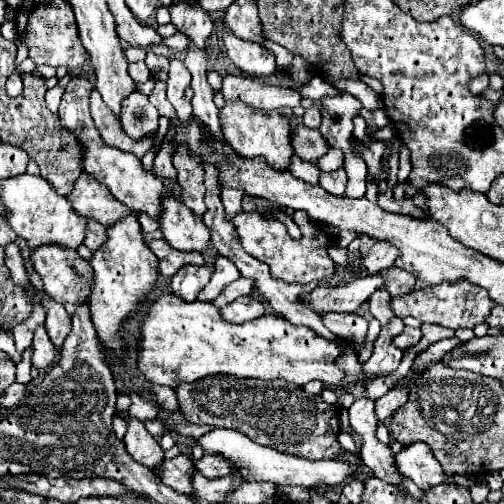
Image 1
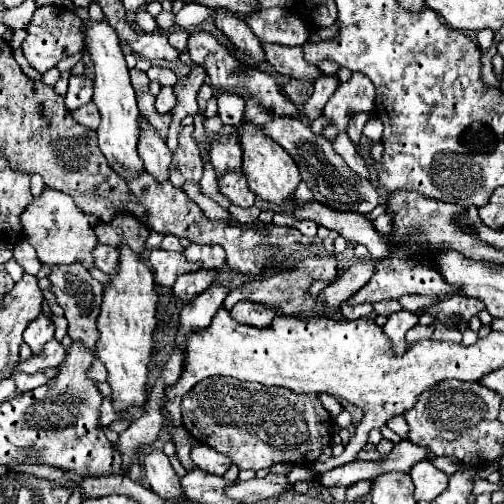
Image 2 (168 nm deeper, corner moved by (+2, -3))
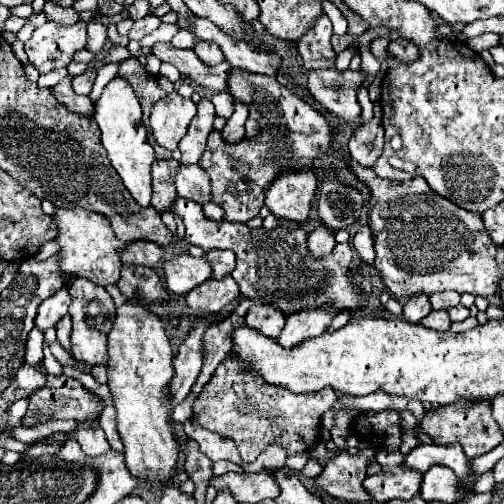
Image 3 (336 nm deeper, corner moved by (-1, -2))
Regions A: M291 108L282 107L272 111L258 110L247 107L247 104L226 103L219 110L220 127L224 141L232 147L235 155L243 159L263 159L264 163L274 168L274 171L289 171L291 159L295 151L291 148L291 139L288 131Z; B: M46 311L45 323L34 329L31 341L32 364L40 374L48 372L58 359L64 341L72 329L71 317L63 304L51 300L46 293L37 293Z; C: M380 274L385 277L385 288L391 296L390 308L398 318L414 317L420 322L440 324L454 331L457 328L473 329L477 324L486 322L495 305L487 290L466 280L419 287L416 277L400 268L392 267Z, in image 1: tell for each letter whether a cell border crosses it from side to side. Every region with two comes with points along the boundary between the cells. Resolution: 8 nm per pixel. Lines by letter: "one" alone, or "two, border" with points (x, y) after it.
A: one
B: two, border (42, 325), (45, 327), (51, 344), (58, 351)
C: two, border (419, 287), (409, 294), (391, 297)

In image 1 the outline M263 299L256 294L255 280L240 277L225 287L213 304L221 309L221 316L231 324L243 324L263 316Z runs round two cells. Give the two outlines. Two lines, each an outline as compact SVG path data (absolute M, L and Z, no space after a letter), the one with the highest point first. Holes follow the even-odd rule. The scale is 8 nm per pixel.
M240 277L238 280L231 282L230 285L227 285L225 291L213 300L213 304L222 309L225 308L226 305L231 304L231 302L238 299L239 296L248 296L253 294L256 294L255 280Z
M258 294L239 296L234 302L221 309L221 316L223 320L231 324L243 324L265 314L266 309L264 309L263 302Z

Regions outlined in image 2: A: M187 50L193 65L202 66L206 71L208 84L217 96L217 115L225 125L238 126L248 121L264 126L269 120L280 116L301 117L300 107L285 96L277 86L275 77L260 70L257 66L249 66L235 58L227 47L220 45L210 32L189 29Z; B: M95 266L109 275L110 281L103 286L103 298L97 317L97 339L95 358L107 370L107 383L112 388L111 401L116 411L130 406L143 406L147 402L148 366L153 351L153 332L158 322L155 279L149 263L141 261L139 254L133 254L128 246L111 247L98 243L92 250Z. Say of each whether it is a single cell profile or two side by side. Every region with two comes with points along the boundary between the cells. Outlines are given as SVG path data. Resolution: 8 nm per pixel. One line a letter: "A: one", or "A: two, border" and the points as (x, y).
A: two, border (216, 94), (225, 91), (239, 94), (244, 99), (243, 120)
B: two, border (117, 247), (117, 264), (109, 275)

